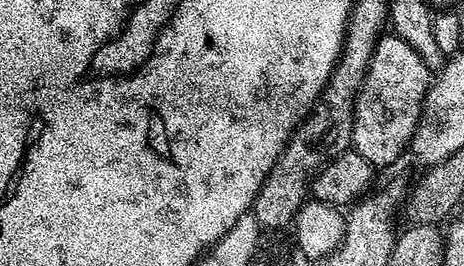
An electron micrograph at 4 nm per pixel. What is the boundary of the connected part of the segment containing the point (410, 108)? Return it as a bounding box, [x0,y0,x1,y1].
[351,35,433,167]

